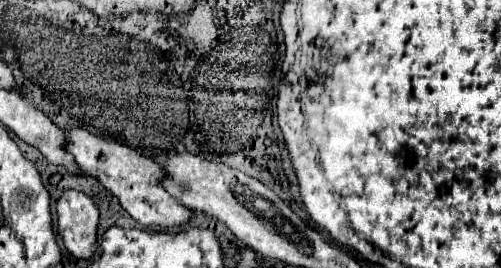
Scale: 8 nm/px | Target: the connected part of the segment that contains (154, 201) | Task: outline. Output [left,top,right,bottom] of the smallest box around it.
[64,128,192,226]

